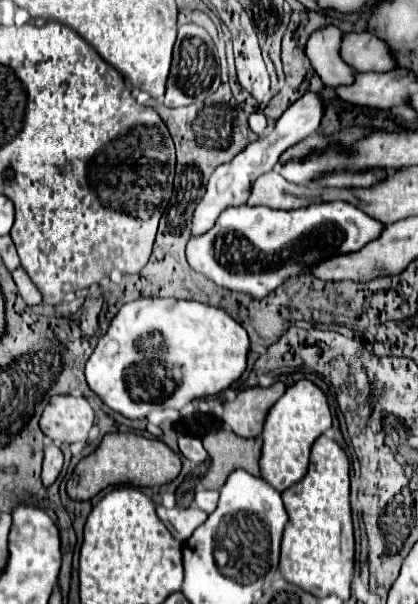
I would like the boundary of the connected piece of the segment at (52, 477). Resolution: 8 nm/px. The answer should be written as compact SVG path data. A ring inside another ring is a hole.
M48 443L44 453L46 455L44 455L44 465L42 465L42 483L50 487L62 471L62 451L56 445Z

